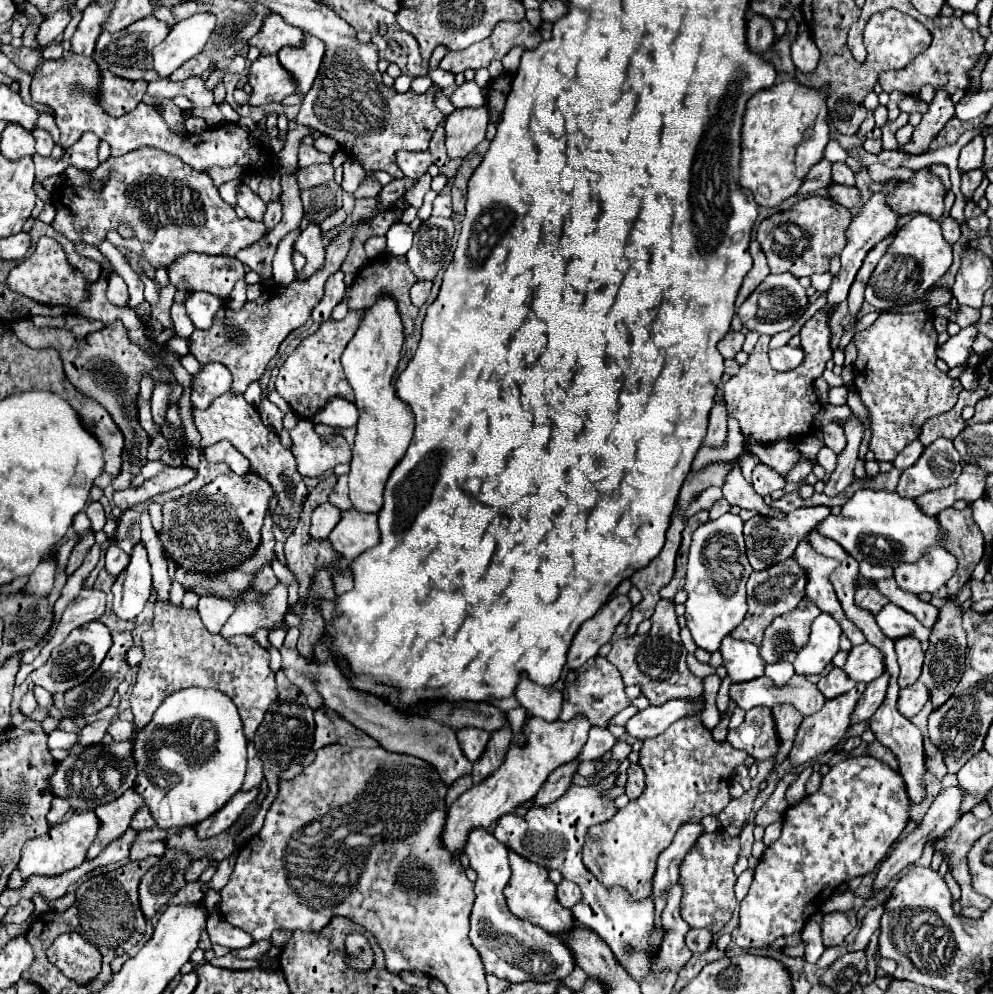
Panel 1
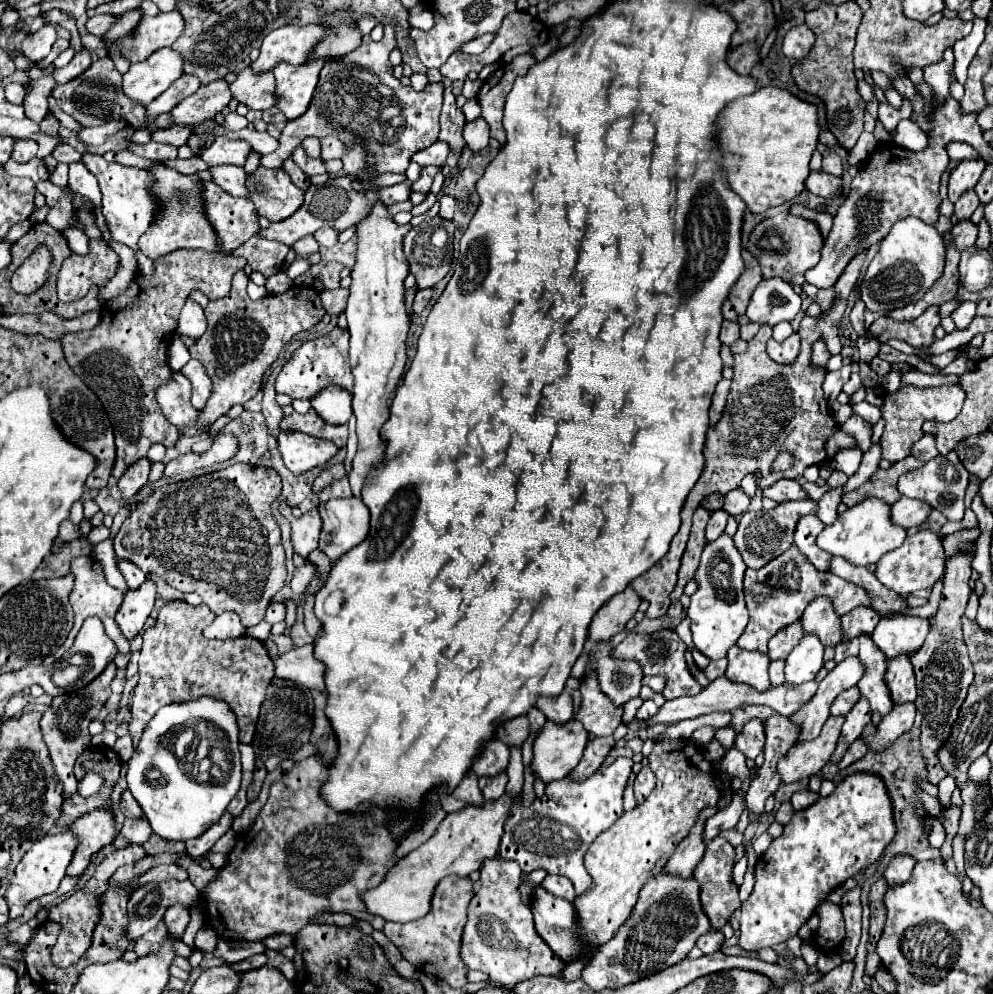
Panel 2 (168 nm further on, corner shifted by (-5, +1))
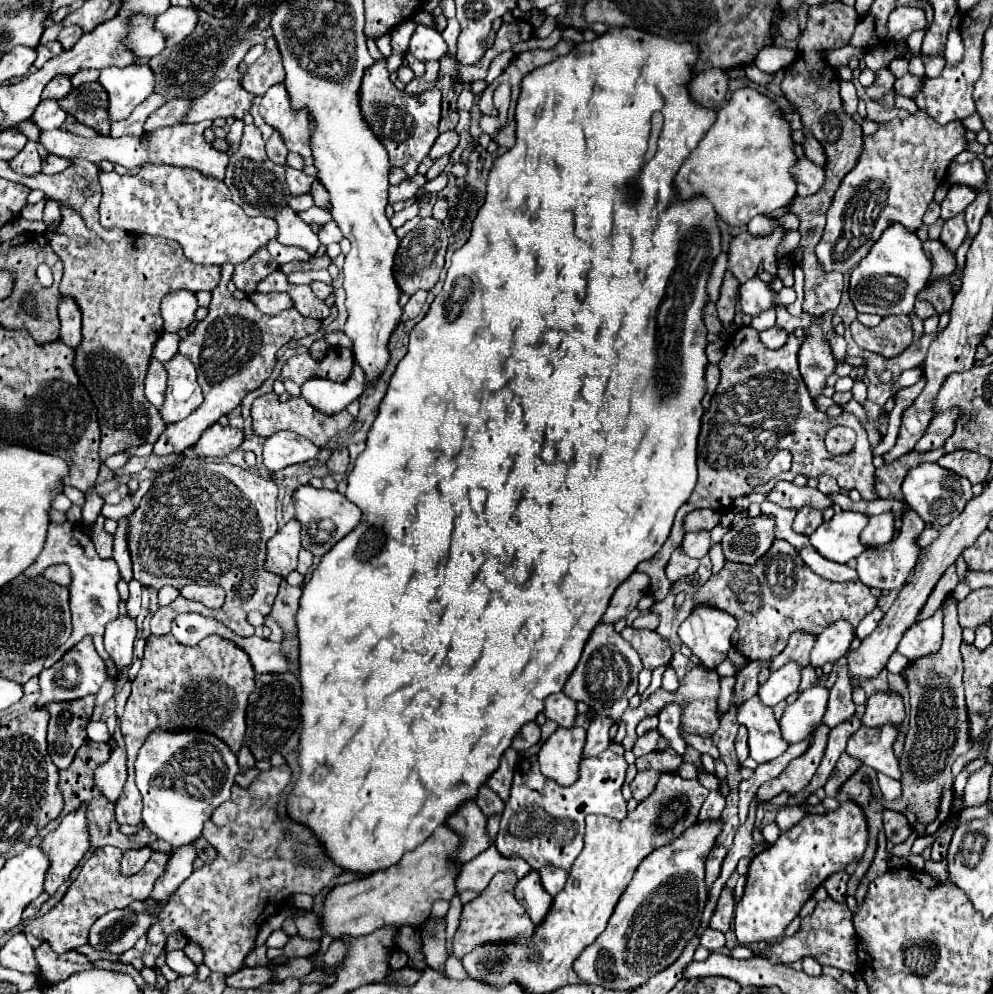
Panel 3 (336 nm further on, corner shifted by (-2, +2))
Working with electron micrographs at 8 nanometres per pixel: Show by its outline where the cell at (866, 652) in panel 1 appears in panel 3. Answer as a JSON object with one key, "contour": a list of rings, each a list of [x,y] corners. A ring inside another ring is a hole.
{"contour":[[[812,686],[804,690],[794,704],[786,706],[780,718],[782,738],[788,744],[806,740],[814,732],[814,728],[822,722],[828,698],[830,690],[824,686]]]}

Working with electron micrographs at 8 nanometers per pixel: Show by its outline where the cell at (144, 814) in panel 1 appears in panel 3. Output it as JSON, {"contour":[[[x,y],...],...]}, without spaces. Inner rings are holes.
{"contour":[[[114,748],[110,754],[110,760],[104,766],[96,768],[96,774],[94,774],[96,788],[104,794],[104,798],[108,798],[108,802],[116,804],[126,784],[126,778],[128,778],[126,752],[122,748]]]}

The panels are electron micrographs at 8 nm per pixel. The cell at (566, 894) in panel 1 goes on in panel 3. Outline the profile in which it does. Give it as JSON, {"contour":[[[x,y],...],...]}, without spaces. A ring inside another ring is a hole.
{"contour":[[[546,866],[546,868],[540,870],[540,878],[542,878],[542,886],[546,888],[546,892],[556,896],[556,894],[560,894],[560,890],[564,890],[568,874],[564,870],[560,870],[560,868]]]}

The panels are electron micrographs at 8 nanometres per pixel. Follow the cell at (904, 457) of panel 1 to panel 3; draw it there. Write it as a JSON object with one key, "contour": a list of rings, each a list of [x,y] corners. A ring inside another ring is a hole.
{"contour":[[[950,410],[950,412],[942,412],[938,414],[930,426],[926,428],[926,434],[918,440],[916,444],[916,452],[930,452],[930,450],[936,450],[936,448],[942,448],[944,440],[952,434],[954,430],[954,422],[958,418],[958,410]]]}

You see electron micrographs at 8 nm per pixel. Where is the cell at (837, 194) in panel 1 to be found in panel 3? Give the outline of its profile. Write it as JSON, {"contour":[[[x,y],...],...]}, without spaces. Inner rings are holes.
{"contour":[[[806,158],[798,160],[798,166],[792,168],[792,174],[798,178],[798,196],[810,196],[824,184],[824,168],[812,164]]]}

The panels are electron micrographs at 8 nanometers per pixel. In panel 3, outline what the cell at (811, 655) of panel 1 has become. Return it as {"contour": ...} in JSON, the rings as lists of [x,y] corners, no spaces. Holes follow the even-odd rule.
{"contour":[[[792,660],[792,662],[786,662],[780,670],[772,672],[768,682],[760,684],[758,694],[762,702],[766,702],[768,706],[776,706],[788,694],[798,690],[800,680],[802,680],[802,666],[796,660]]]}

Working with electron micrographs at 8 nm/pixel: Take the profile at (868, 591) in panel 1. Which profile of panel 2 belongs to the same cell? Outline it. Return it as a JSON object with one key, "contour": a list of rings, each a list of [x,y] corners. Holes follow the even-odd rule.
{"contour":[[[857,607],[841,617],[843,623],[843,639],[841,643],[847,643],[859,635],[871,635],[875,625],[879,623],[879,613],[871,607]]]}

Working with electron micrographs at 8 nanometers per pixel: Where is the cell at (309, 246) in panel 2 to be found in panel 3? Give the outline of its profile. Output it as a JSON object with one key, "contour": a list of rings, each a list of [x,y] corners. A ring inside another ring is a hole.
{"contour":[[[276,239],[271,240],[267,248],[270,254],[272,254],[272,258],[278,260],[280,264],[286,264],[286,262],[292,262],[292,260],[308,260],[310,258],[310,254],[304,252],[302,248],[284,246],[284,244],[280,244]]]}

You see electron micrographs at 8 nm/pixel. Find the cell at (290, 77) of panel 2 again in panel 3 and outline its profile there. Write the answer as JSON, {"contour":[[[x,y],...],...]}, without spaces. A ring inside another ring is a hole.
{"contour":[[[278,82],[276,86],[270,86],[260,102],[260,114],[262,118],[280,130],[288,150],[302,154],[304,158],[312,156],[312,144],[310,144],[310,120],[308,110],[300,108],[294,110],[290,102],[290,94],[284,86],[284,82]]]}

